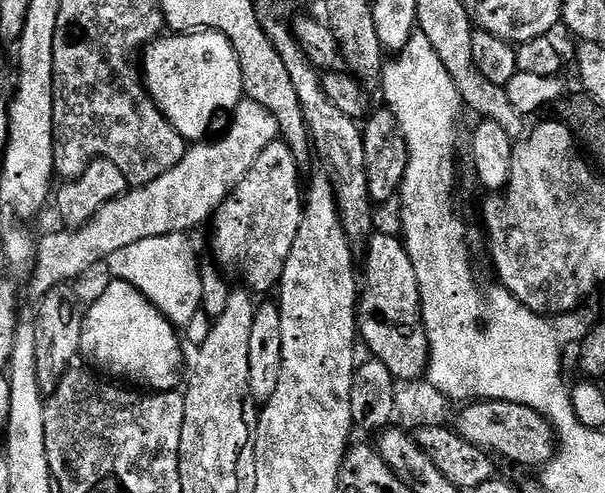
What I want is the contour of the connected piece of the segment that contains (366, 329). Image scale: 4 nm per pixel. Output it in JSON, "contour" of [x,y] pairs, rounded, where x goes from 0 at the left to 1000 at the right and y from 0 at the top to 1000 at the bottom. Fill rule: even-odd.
{"contour":[[[630,469],[620,471],[613,479],[608,495],[603,499],[605,505],[605,570],[602,562],[602,576],[595,586],[595,609],[592,615],[592,675],[595,677],[597,690],[605,690],[603,706],[615,718],[617,730],[626,732],[636,744],[641,744],[641,753],[646,755],[648,763],[653,765],[660,775],[674,773],[673,777],[684,777],[693,771],[706,755],[711,738],[711,698],[707,696],[707,680],[704,677],[704,659],[698,653],[698,600],[691,588],[691,568],[688,566],[688,550],[681,542],[681,525],[674,517],[669,495],[656,479],[650,481],[645,473],[630,473]]]}

